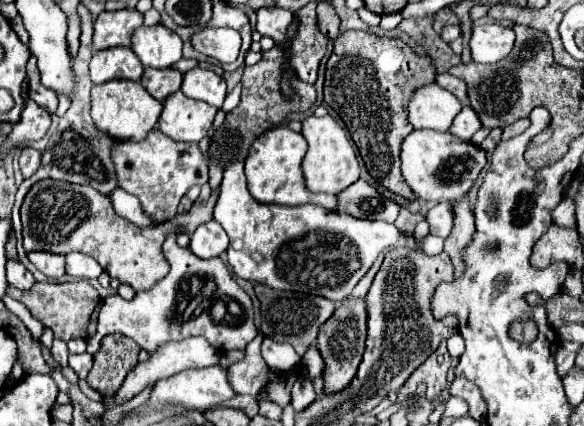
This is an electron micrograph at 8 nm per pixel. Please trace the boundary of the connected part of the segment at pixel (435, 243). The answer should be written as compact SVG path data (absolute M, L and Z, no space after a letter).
M426 235L426 237L420 241L418 249L420 249L424 255L440 255L442 249L444 249L444 239L438 237L438 235Z

